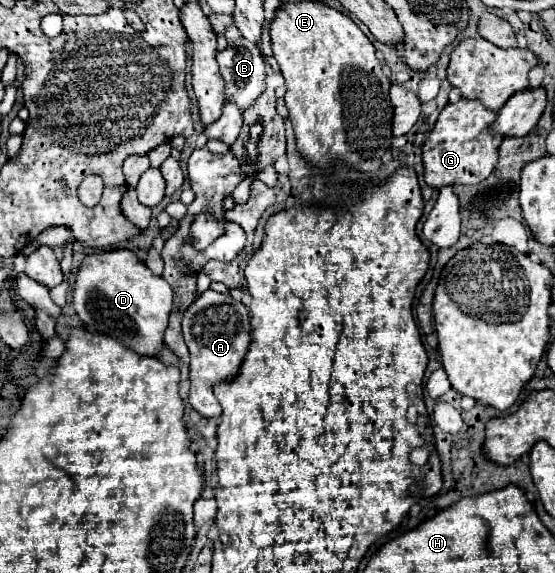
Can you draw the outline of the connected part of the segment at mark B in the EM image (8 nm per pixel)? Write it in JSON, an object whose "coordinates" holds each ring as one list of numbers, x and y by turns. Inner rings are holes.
{"coordinates":[[243,37,217,53,221,75,227,83,225,99,245,111,265,89,265,57,259,47]]}

